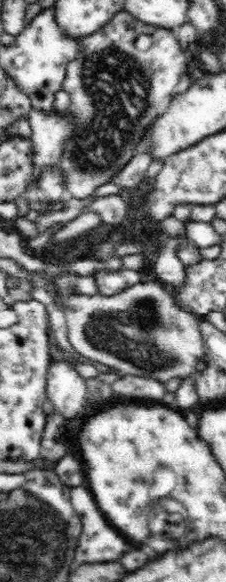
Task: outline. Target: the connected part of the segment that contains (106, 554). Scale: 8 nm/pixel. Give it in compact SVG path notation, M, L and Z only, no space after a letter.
M86 486L71 487L70 501L82 522L73 560L80 565L118 561L128 547L120 537L120 532L103 516L89 489Z

